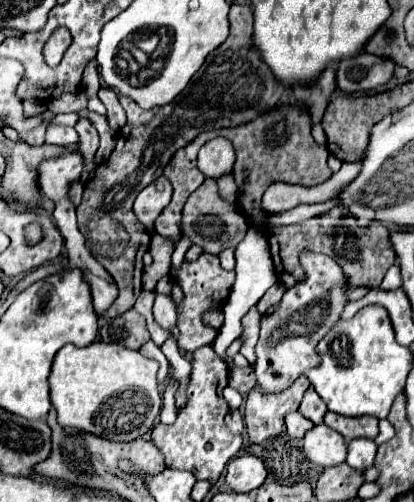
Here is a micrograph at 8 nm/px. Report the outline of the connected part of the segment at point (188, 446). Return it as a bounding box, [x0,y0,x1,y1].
[151,345,241,483]

